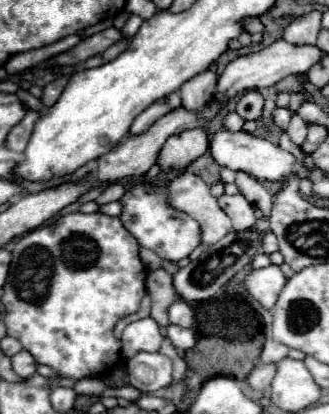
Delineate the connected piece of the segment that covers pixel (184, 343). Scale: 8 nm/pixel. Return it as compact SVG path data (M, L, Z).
M169 325L167 327L167 337L171 339L171 343L177 349L191 349L197 341L197 335L193 329L185 329L185 327L177 327L177 325Z

